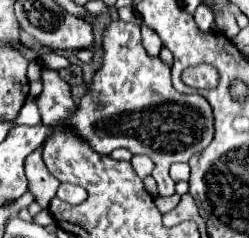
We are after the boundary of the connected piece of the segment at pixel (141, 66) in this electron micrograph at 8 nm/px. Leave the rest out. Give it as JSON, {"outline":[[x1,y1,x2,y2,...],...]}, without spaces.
{"outline":[[112,21,112,25,106,29,104,65,96,73,92,89,82,97,82,103,74,113,74,117,70,119,70,125,100,155,110,155,118,147,124,147,130,153,148,155,156,165,152,177,158,183,160,195,174,193,174,181,168,175,170,165,178,161,188,161,192,155,200,153,214,137,214,115,208,101,202,95,178,93,170,83,170,67,160,57,150,57,148,51,144,49,140,25,124,23,124,21]]}

